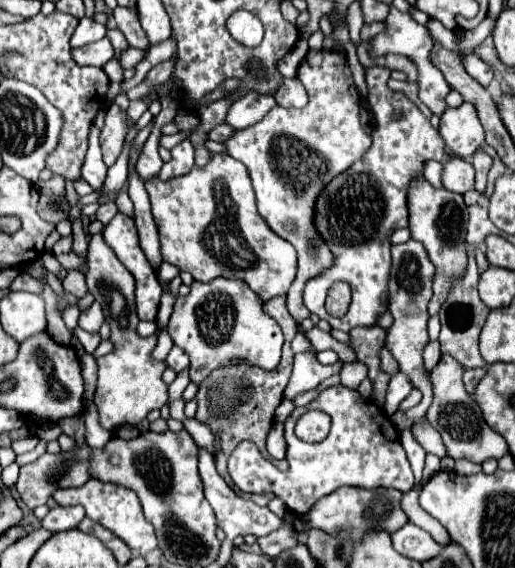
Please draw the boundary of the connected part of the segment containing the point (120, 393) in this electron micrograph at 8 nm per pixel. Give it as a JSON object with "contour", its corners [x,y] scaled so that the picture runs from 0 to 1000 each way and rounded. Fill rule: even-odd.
{"contour":[[[188,410],[173,421],[173,445],[169,445],[169,477],[165,498],[173,516],[184,530],[196,533],[208,569],[216,572],[216,600],[223,604],[223,618],[192,629],[192,671],[188,671],[188,695],[184,713],[192,717],[192,738],[204,755],[219,755],[227,748],[266,748],[274,738],[285,734],[289,724],[313,720],[324,710],[324,678],[317,674],[313,660],[324,650],[320,636],[293,632],[293,618],[305,604],[305,593],[293,590],[285,597],[270,593],[262,576],[270,569],[262,551],[262,491],[243,474],[243,467],[227,456],[219,438],[204,428],[200,410]]]}

